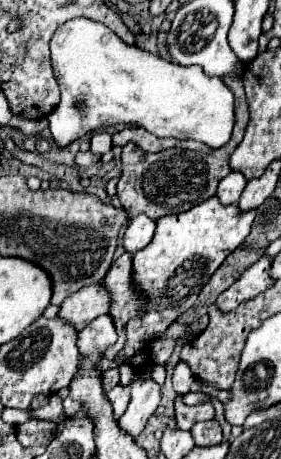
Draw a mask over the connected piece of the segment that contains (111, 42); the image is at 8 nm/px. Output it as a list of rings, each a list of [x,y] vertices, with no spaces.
[[[86,17],[60,25],[52,35],[50,51],[62,99],[48,115],[48,123],[60,147],[114,125],[142,127],[156,137],[194,139],[212,149],[222,147],[232,135],[232,91],[220,77],[204,75],[200,65],[182,67],[128,45],[106,25]]]

